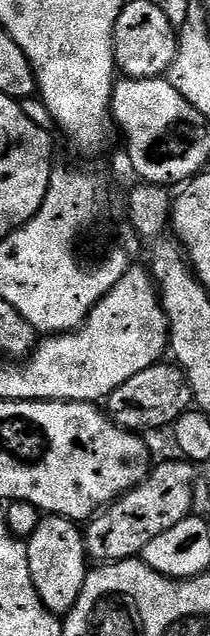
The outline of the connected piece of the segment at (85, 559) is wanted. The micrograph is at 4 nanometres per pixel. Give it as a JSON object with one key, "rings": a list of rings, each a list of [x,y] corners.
{"rings":[[[47,515],[35,527],[31,540],[25,546],[29,557],[29,573],[33,577],[33,585],[37,589],[37,597],[54,615],[65,617],[73,609],[77,597],[81,597],[81,589],[87,580],[89,556],[85,535],[79,531],[70,519],[62,519],[60,515]]]}

